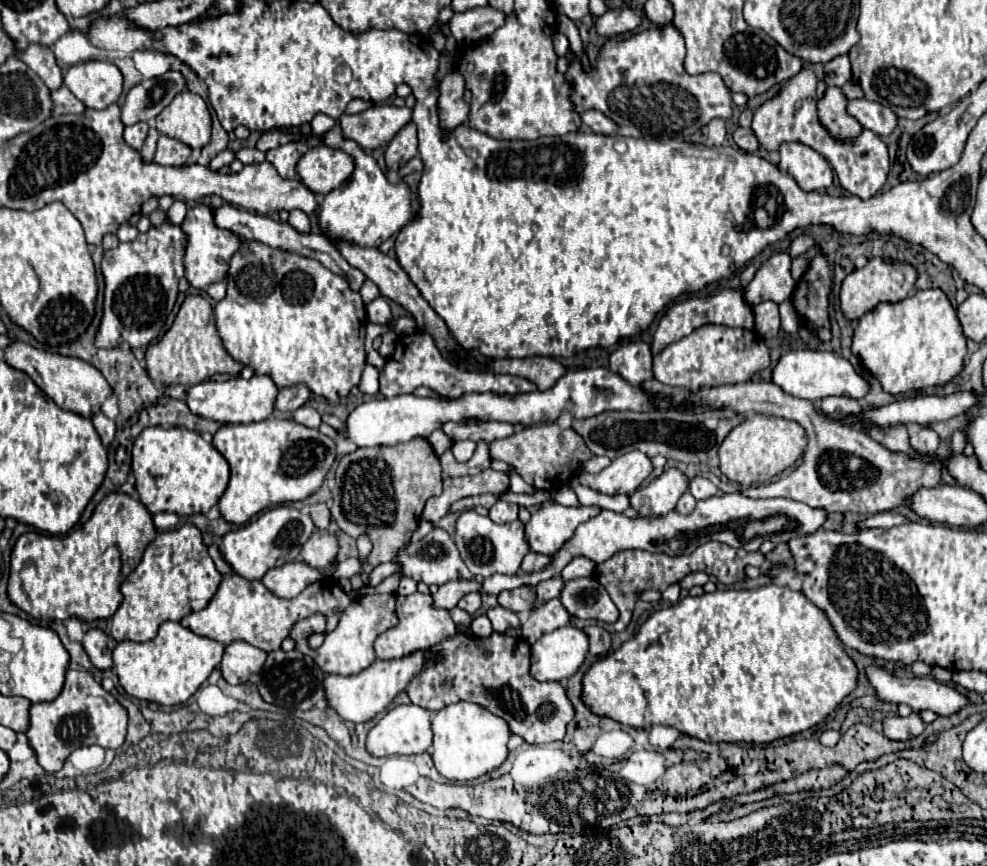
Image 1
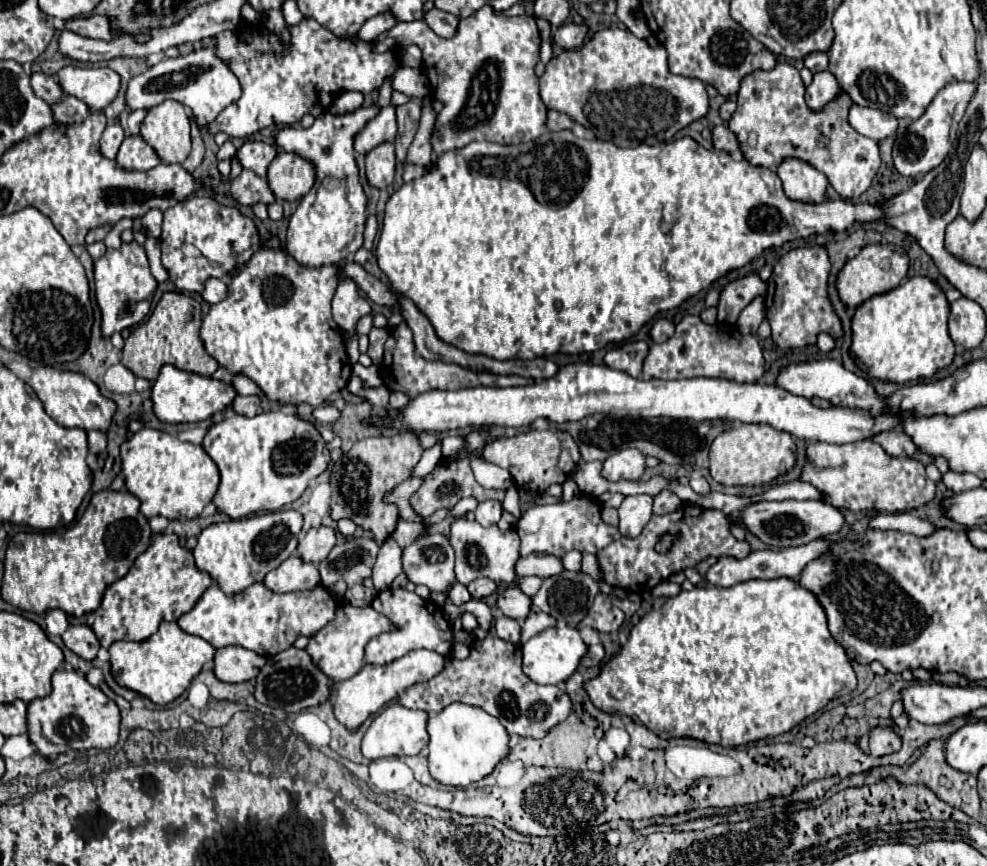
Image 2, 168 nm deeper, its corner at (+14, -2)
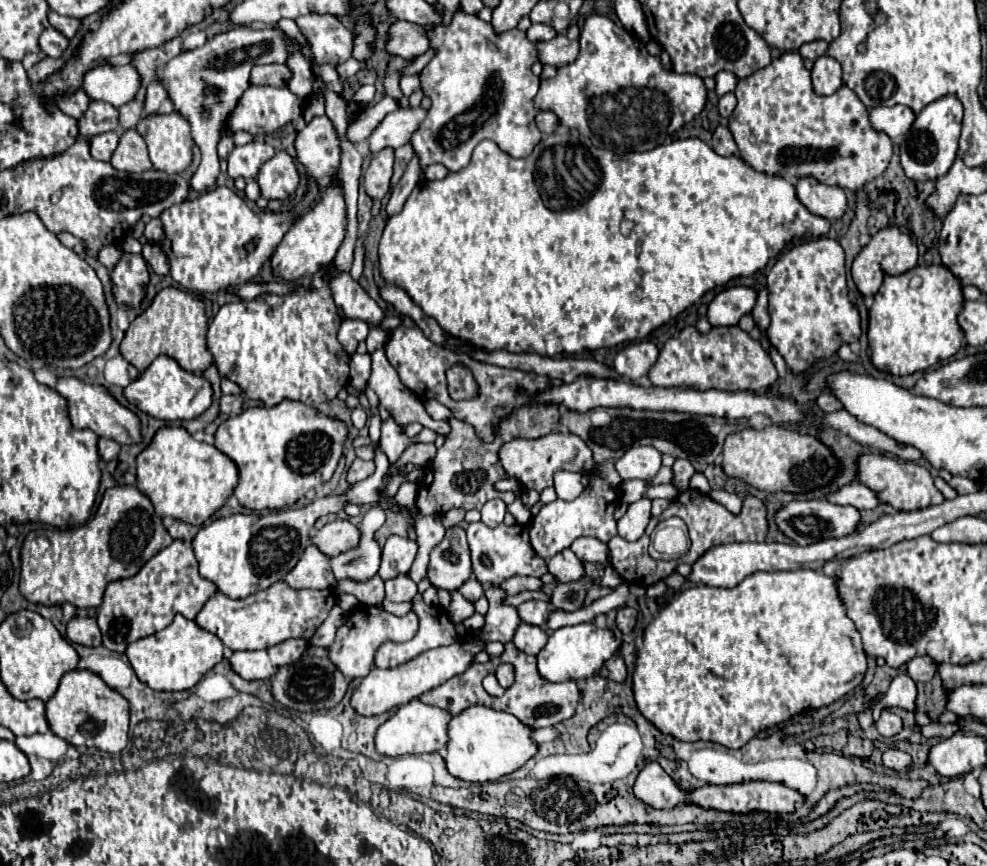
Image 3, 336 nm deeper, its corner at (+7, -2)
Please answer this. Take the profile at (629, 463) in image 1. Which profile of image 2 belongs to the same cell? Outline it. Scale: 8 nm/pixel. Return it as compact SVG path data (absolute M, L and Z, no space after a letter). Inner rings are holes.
M625 448L617 454L611 454L603 462L601 476L617 482L617 480L639 480L645 470L645 456L637 448Z

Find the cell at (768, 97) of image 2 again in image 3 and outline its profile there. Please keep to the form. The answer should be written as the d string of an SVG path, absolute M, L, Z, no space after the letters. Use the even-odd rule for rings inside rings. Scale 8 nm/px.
M784 52L782 56L774 58L774 60L770 62L770 66L766 66L766 68L754 72L752 76L740 80L738 86L736 86L736 98L738 98L738 104L736 104L734 112L732 112L732 116L728 118L728 128L730 128L730 132L732 132L732 136L734 136L736 144L738 144L740 158L742 158L748 166L752 166L756 172L764 172L764 174L772 174L772 176L782 176L782 178L786 178L786 180L798 180L798 178L810 176L810 178L816 178L816 180L822 182L822 184L834 184L834 186L848 188L848 190L852 190L852 192L856 192L856 190L864 188L868 182L872 182L876 176L880 176L880 174L888 168L888 164L890 164L890 158L892 158L892 142L890 142L890 138L888 138L884 132L878 132L878 130L872 128L872 124L868 122L868 114L870 114L870 112L868 112L868 108L860 102L860 98L856 96L856 92L852 92L848 86L842 86L842 88L838 88L832 96L818 96L818 94L812 90L810 72L804 68L802 56L800 56L798 52Z

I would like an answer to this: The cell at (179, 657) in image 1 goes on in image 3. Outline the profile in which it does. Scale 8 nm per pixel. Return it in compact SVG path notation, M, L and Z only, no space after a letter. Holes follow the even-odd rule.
M176 614L168 628L132 642L126 648L126 656L140 682L154 690L182 692L194 688L224 658L224 644L216 634L200 628L194 620Z

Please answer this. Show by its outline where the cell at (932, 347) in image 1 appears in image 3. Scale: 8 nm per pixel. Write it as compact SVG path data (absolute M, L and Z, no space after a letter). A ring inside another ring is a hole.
M944 264L914 266L898 276L886 274L870 308L868 340L872 364L882 372L906 376L952 358L964 340L964 332L958 326L962 306L962 284Z

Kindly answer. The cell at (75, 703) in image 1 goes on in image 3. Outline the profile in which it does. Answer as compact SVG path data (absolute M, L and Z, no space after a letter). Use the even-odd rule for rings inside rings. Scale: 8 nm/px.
M90 670L68 672L56 694L46 702L46 718L54 734L62 736L74 746L98 748L110 754L118 754L128 744L128 700L104 684L104 680Z

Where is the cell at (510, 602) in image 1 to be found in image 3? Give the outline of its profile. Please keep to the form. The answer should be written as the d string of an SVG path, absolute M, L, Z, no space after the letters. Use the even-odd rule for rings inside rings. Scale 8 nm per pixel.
M528 600L518 606L518 614L524 622L534 624L534 626L544 626L550 614L550 604L542 600Z

